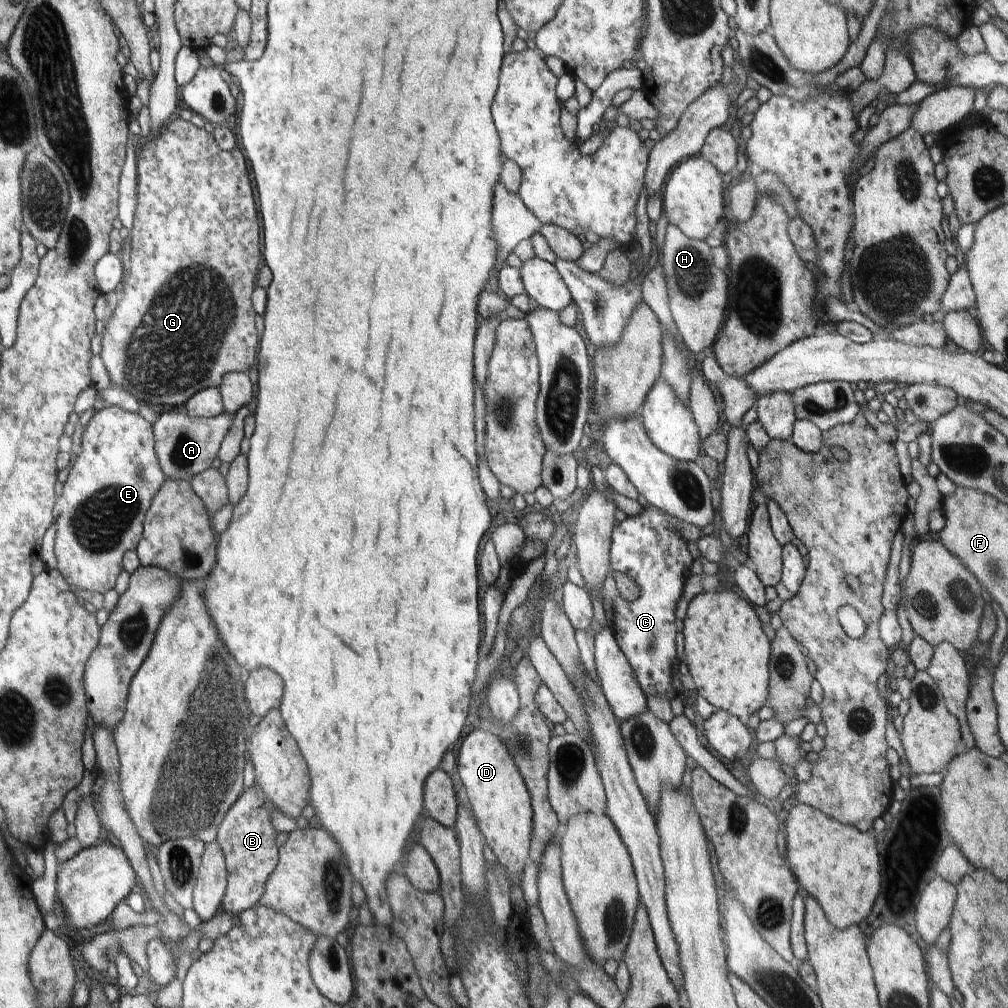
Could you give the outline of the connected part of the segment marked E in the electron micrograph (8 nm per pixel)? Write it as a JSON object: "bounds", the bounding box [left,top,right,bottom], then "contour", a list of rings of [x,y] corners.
{"bounds":[54,406,165,595],"contour":[[[118,406],[96,411],[82,434],[82,452],[70,464],[68,478],[64,480],[62,494],[55,503],[56,541],[54,554],[58,571],[66,583],[80,590],[104,595],[113,590],[123,571],[123,557],[128,551],[137,551],[143,538],[143,524],[156,492],[165,482],[164,472],[158,463],[153,424],[146,422],[137,412],[128,412]]]}

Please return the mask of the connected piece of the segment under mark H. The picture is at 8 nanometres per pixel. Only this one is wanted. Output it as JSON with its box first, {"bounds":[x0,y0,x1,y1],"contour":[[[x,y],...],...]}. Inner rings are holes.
{"bounds":[661,226,728,354],"contour":[[[666,226],[666,240],[661,255],[668,290],[669,308],[685,346],[694,354],[713,346],[720,332],[727,307],[728,273],[715,265],[711,247],[690,239],[680,228]]]}

